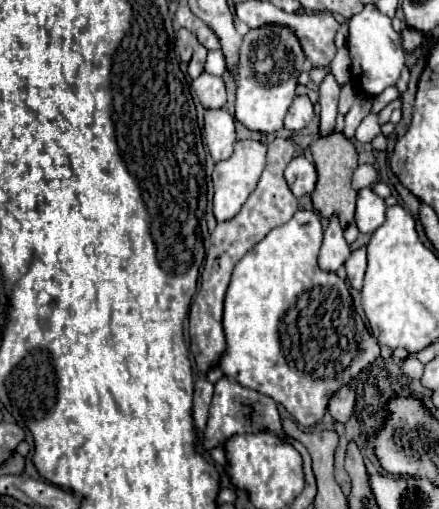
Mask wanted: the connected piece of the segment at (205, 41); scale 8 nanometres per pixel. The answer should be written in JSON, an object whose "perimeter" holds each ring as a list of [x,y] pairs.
{"perimeter":[[[200,25],[200,27],[196,29],[196,37],[198,37],[198,41],[200,41],[208,51],[220,49],[218,37],[214,37],[214,31],[212,31],[210,27],[206,27],[206,25]]]}

